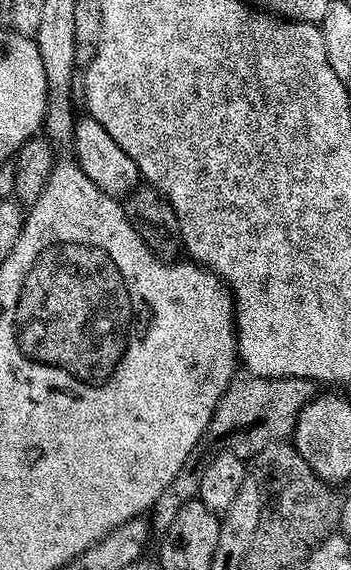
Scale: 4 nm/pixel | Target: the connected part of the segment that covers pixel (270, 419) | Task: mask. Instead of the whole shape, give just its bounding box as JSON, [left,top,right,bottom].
[153,376,317,532]

